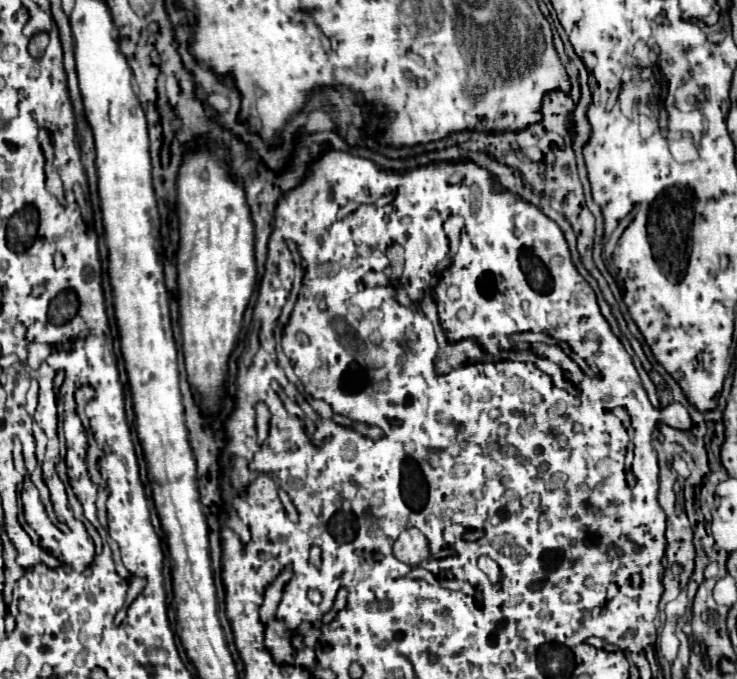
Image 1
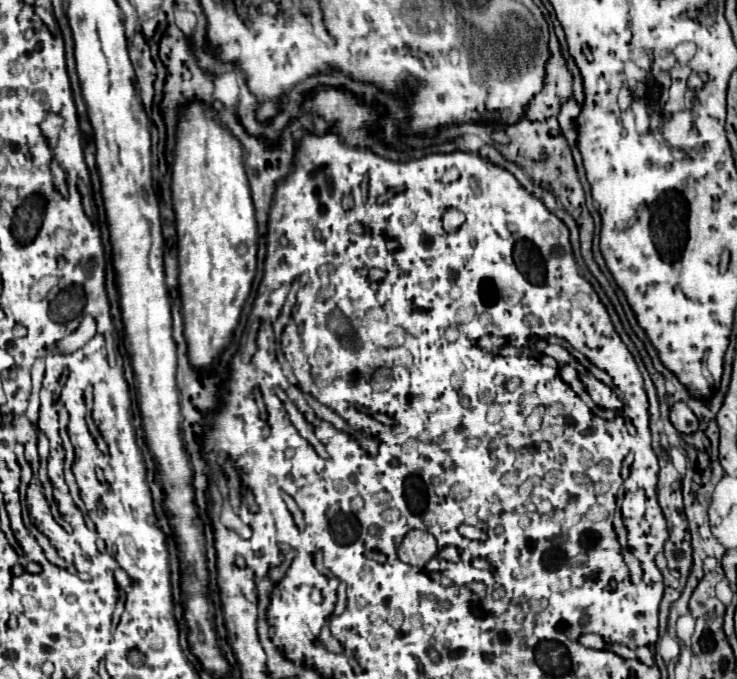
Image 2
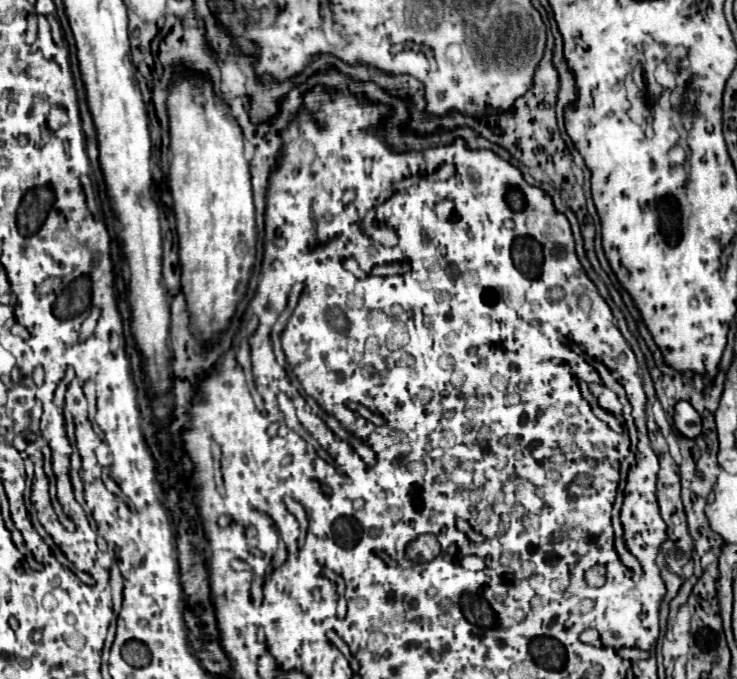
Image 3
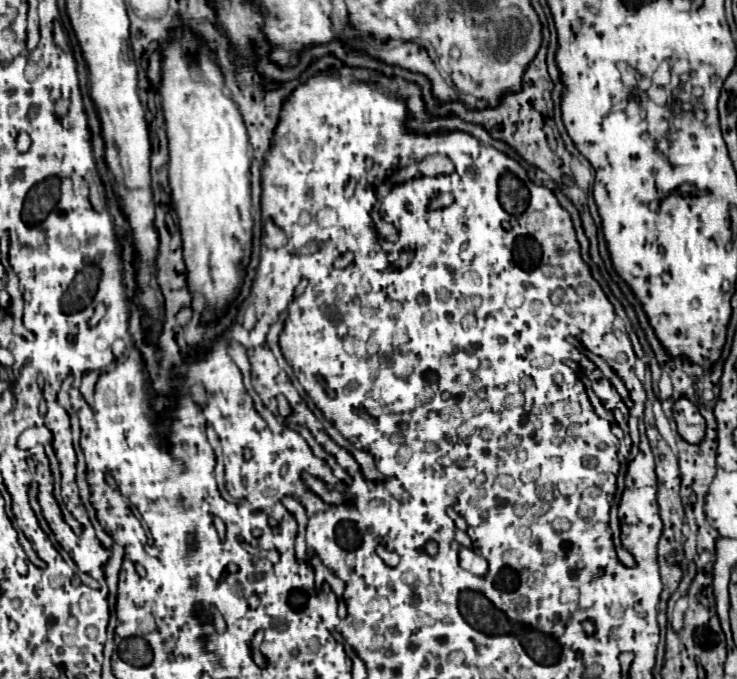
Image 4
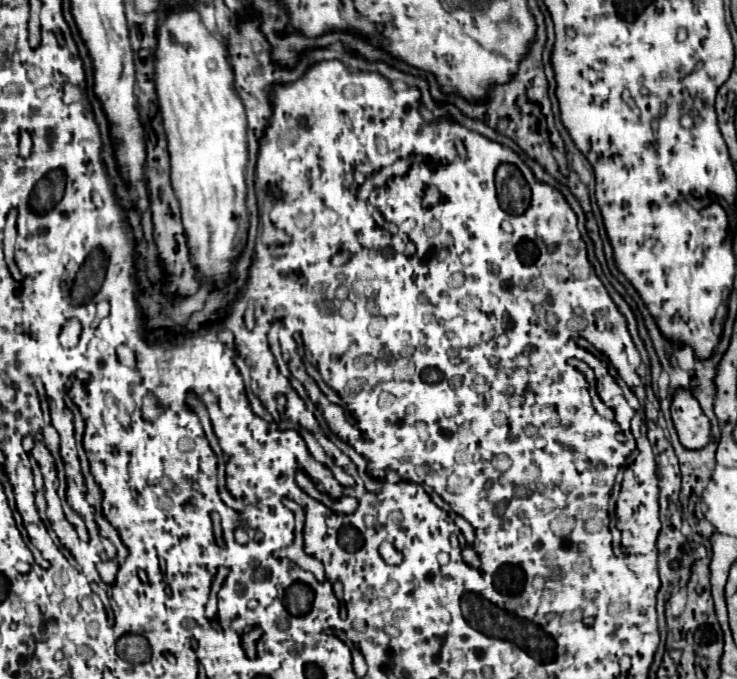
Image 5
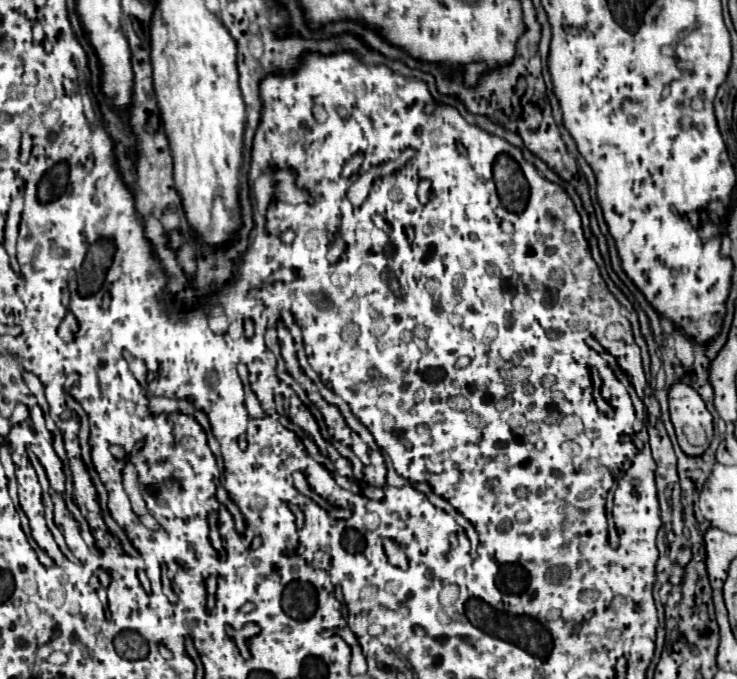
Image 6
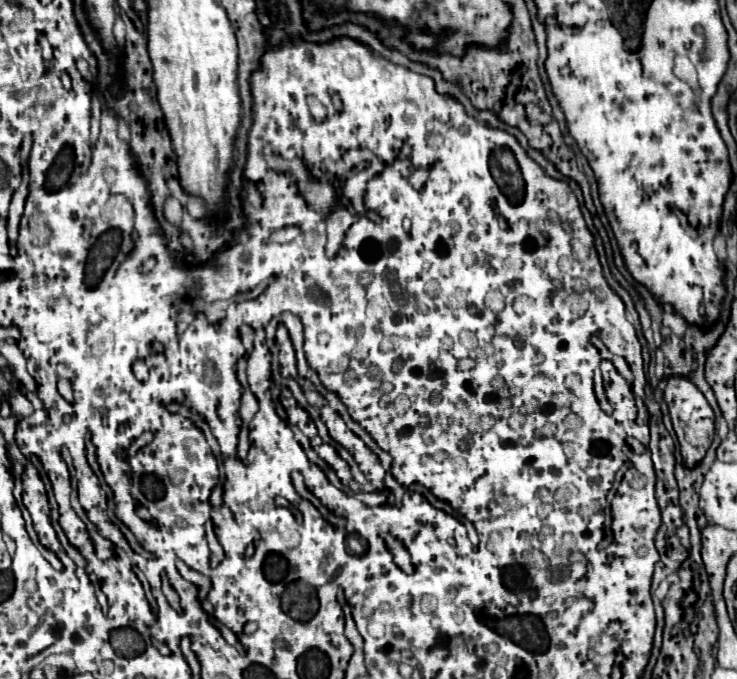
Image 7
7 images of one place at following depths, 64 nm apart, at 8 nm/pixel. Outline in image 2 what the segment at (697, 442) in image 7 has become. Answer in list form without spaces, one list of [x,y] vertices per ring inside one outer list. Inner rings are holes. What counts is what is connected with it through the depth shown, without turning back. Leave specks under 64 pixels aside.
[[[677,402],[670,408],[670,421],[676,430],[684,434],[698,430],[698,418],[684,402]]]

